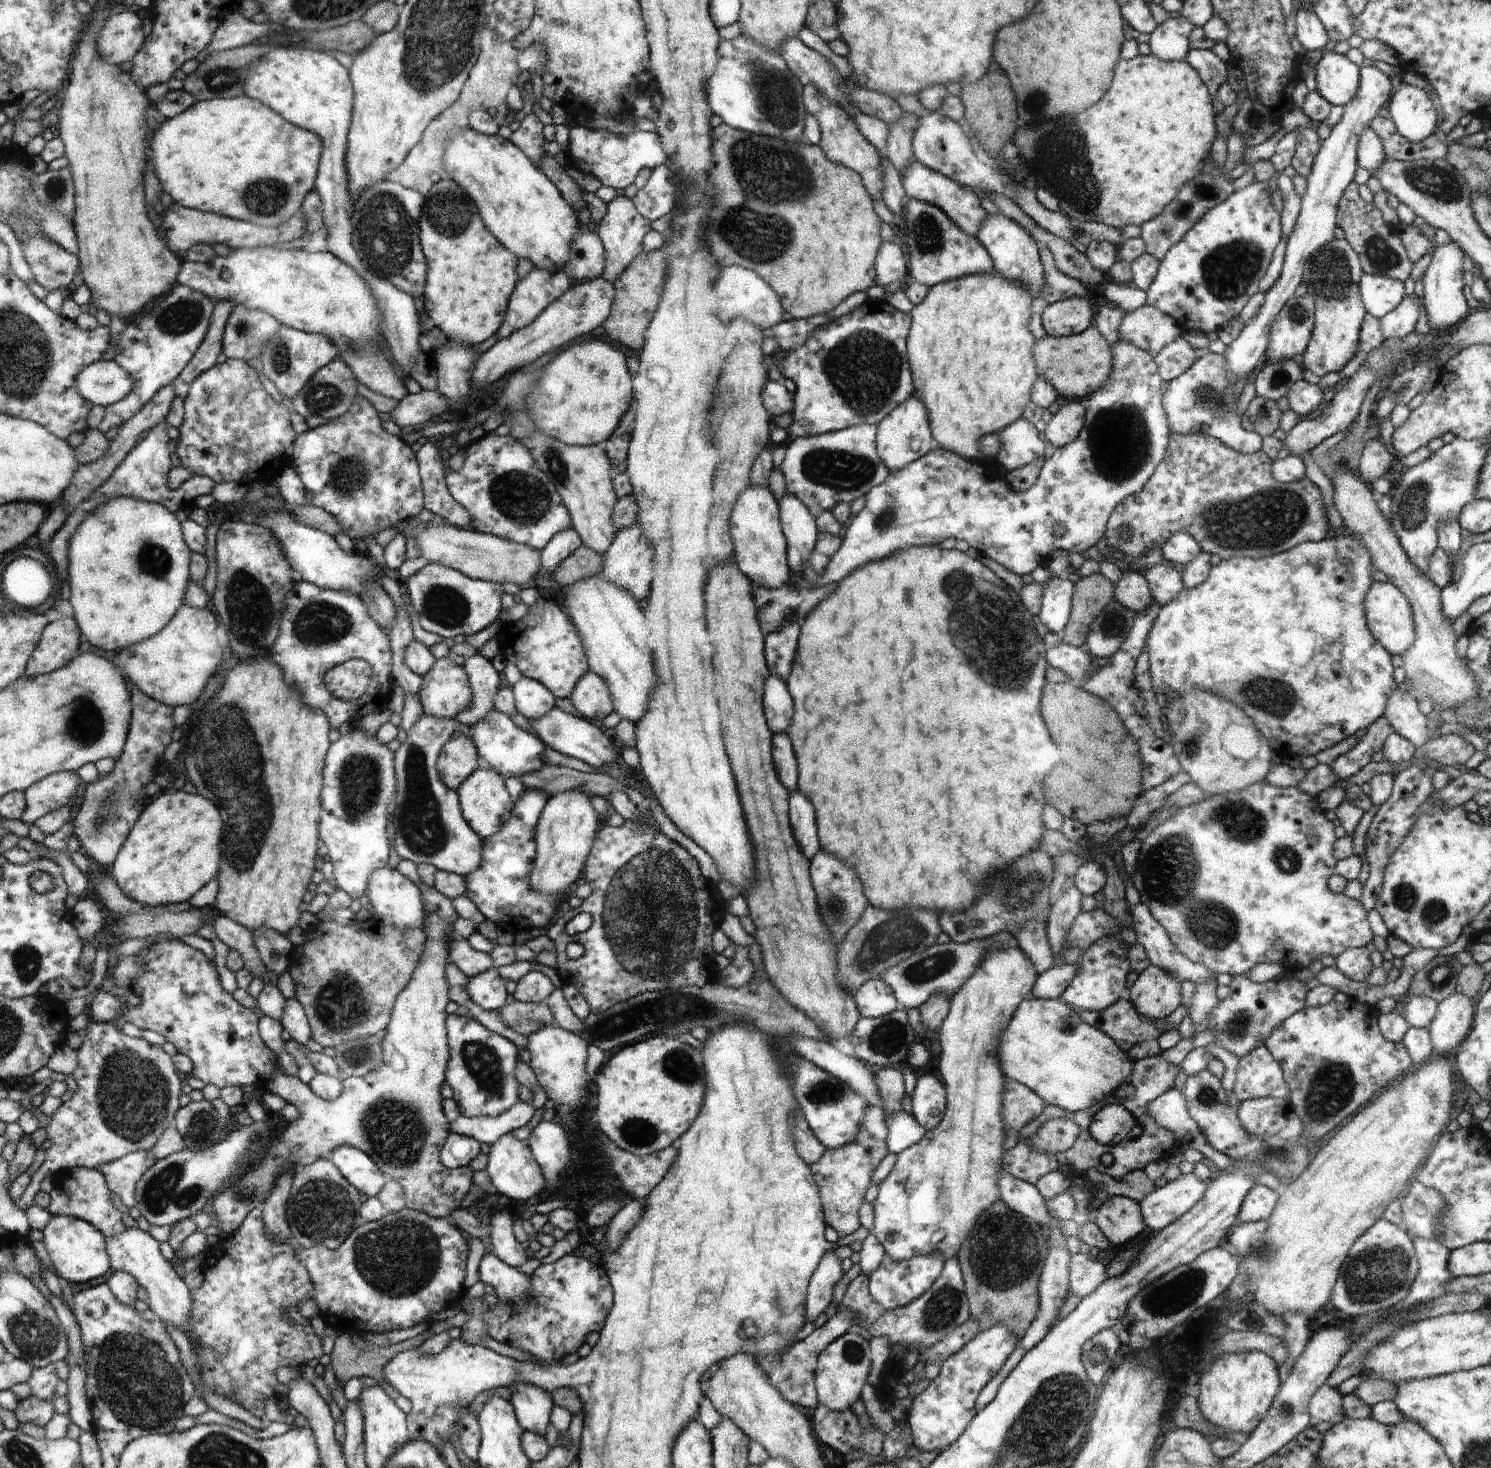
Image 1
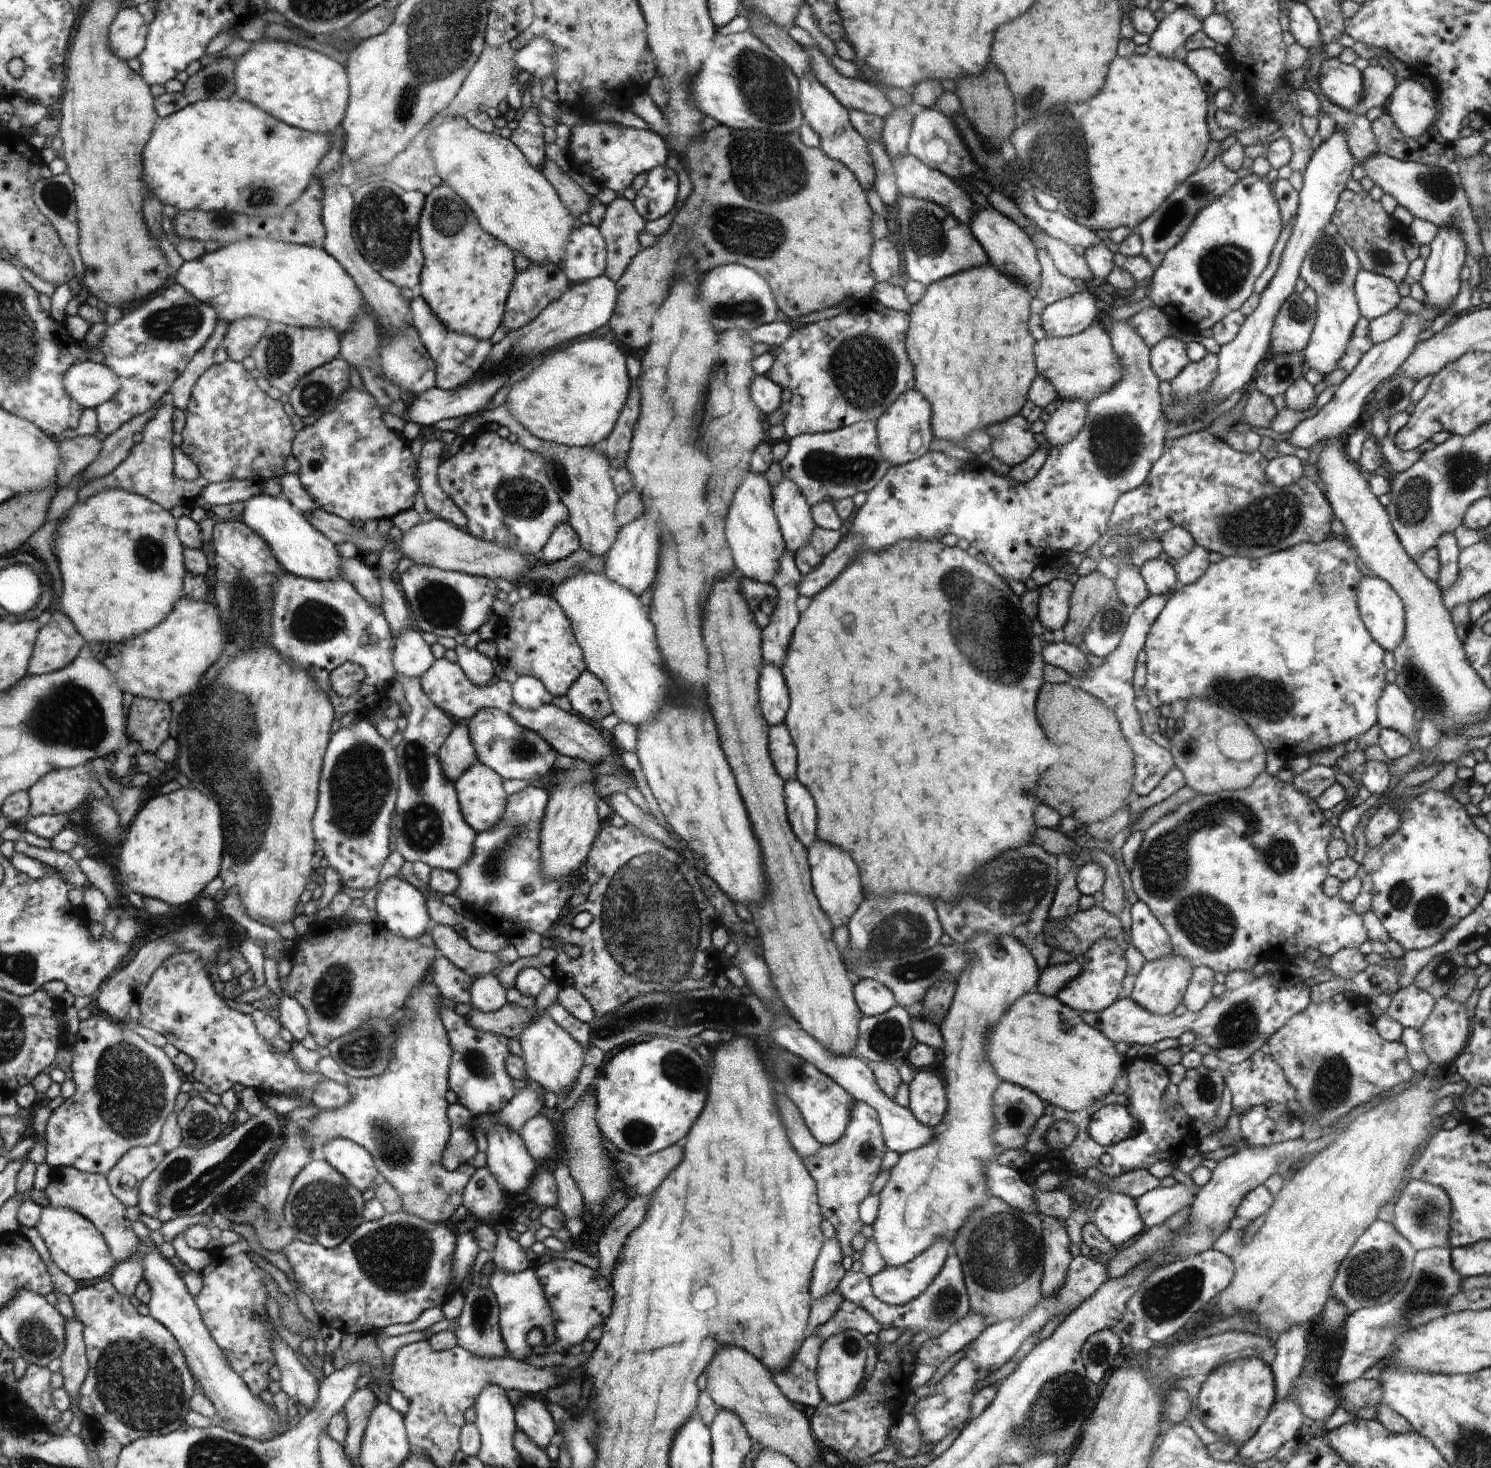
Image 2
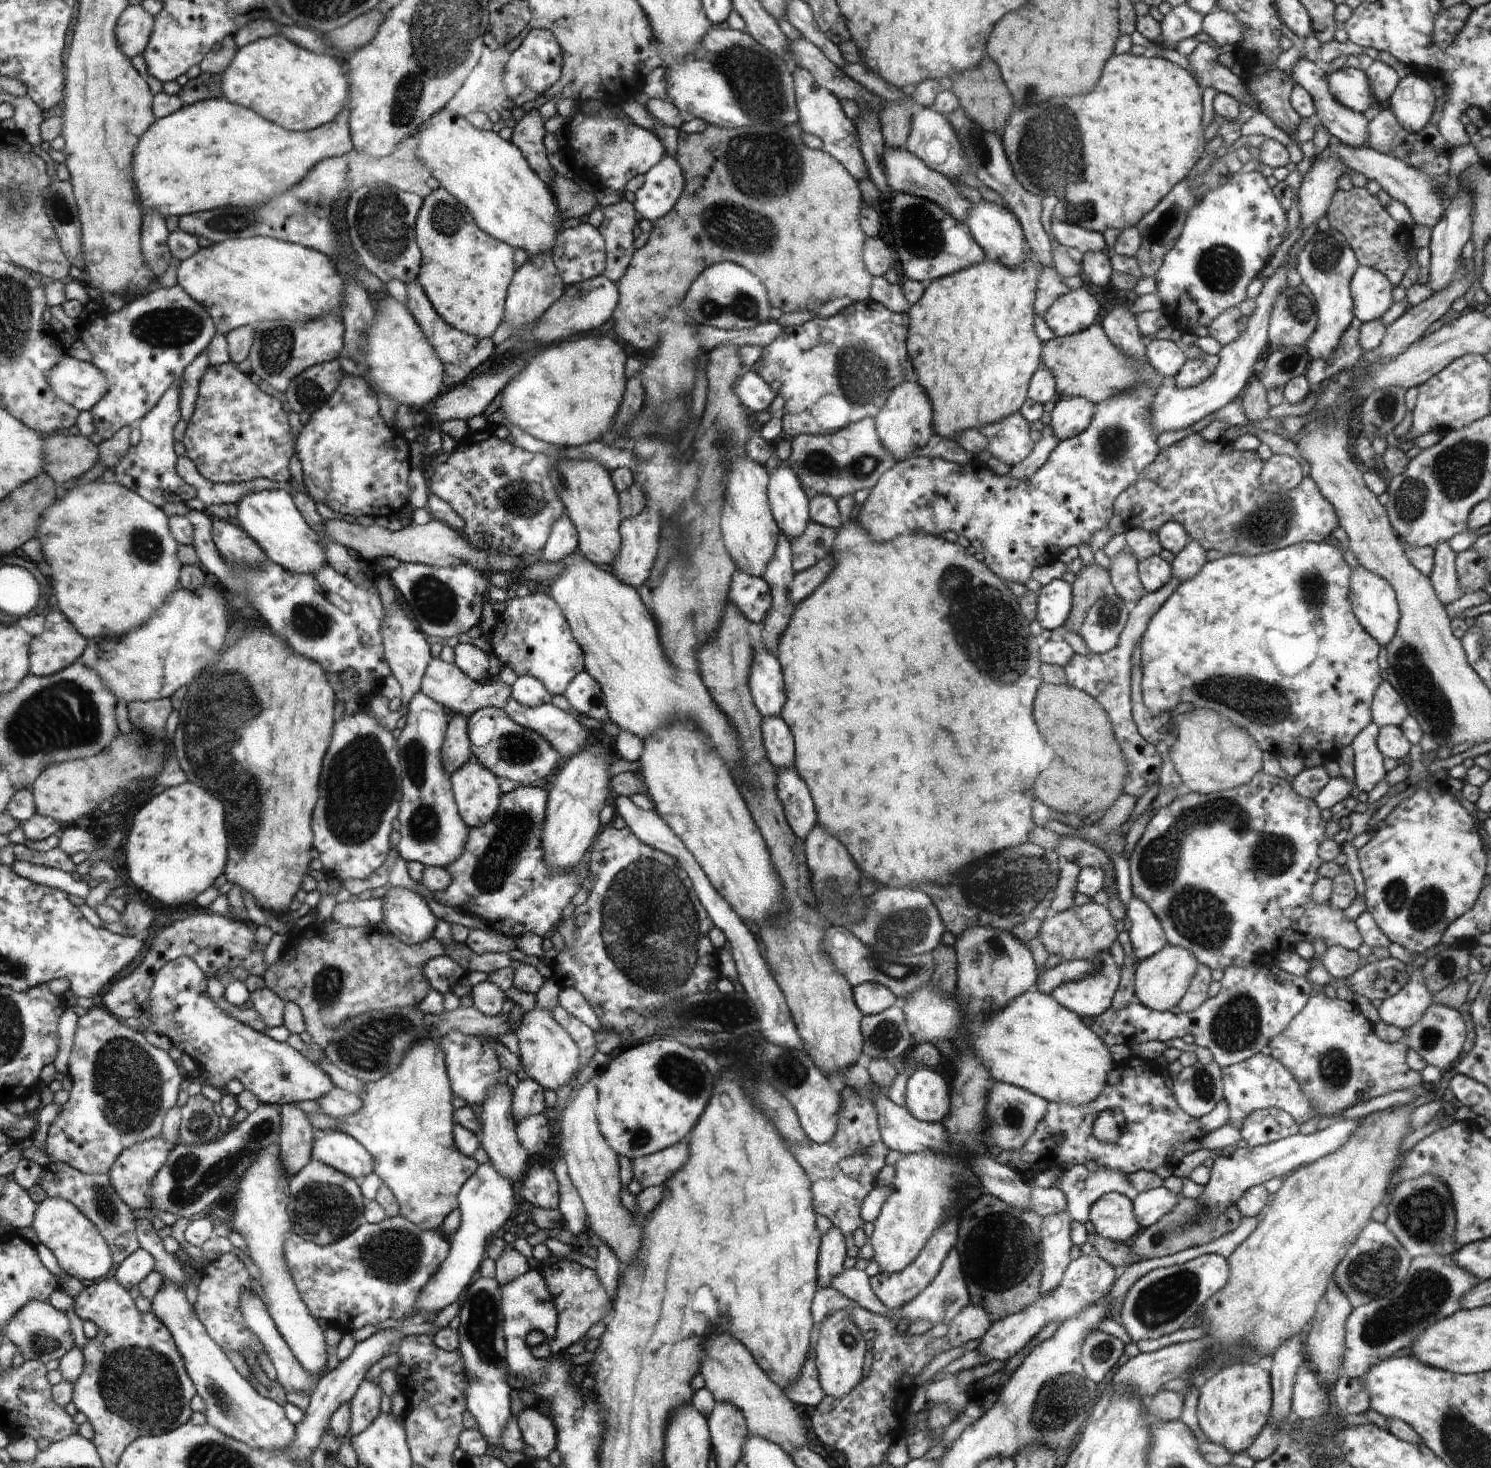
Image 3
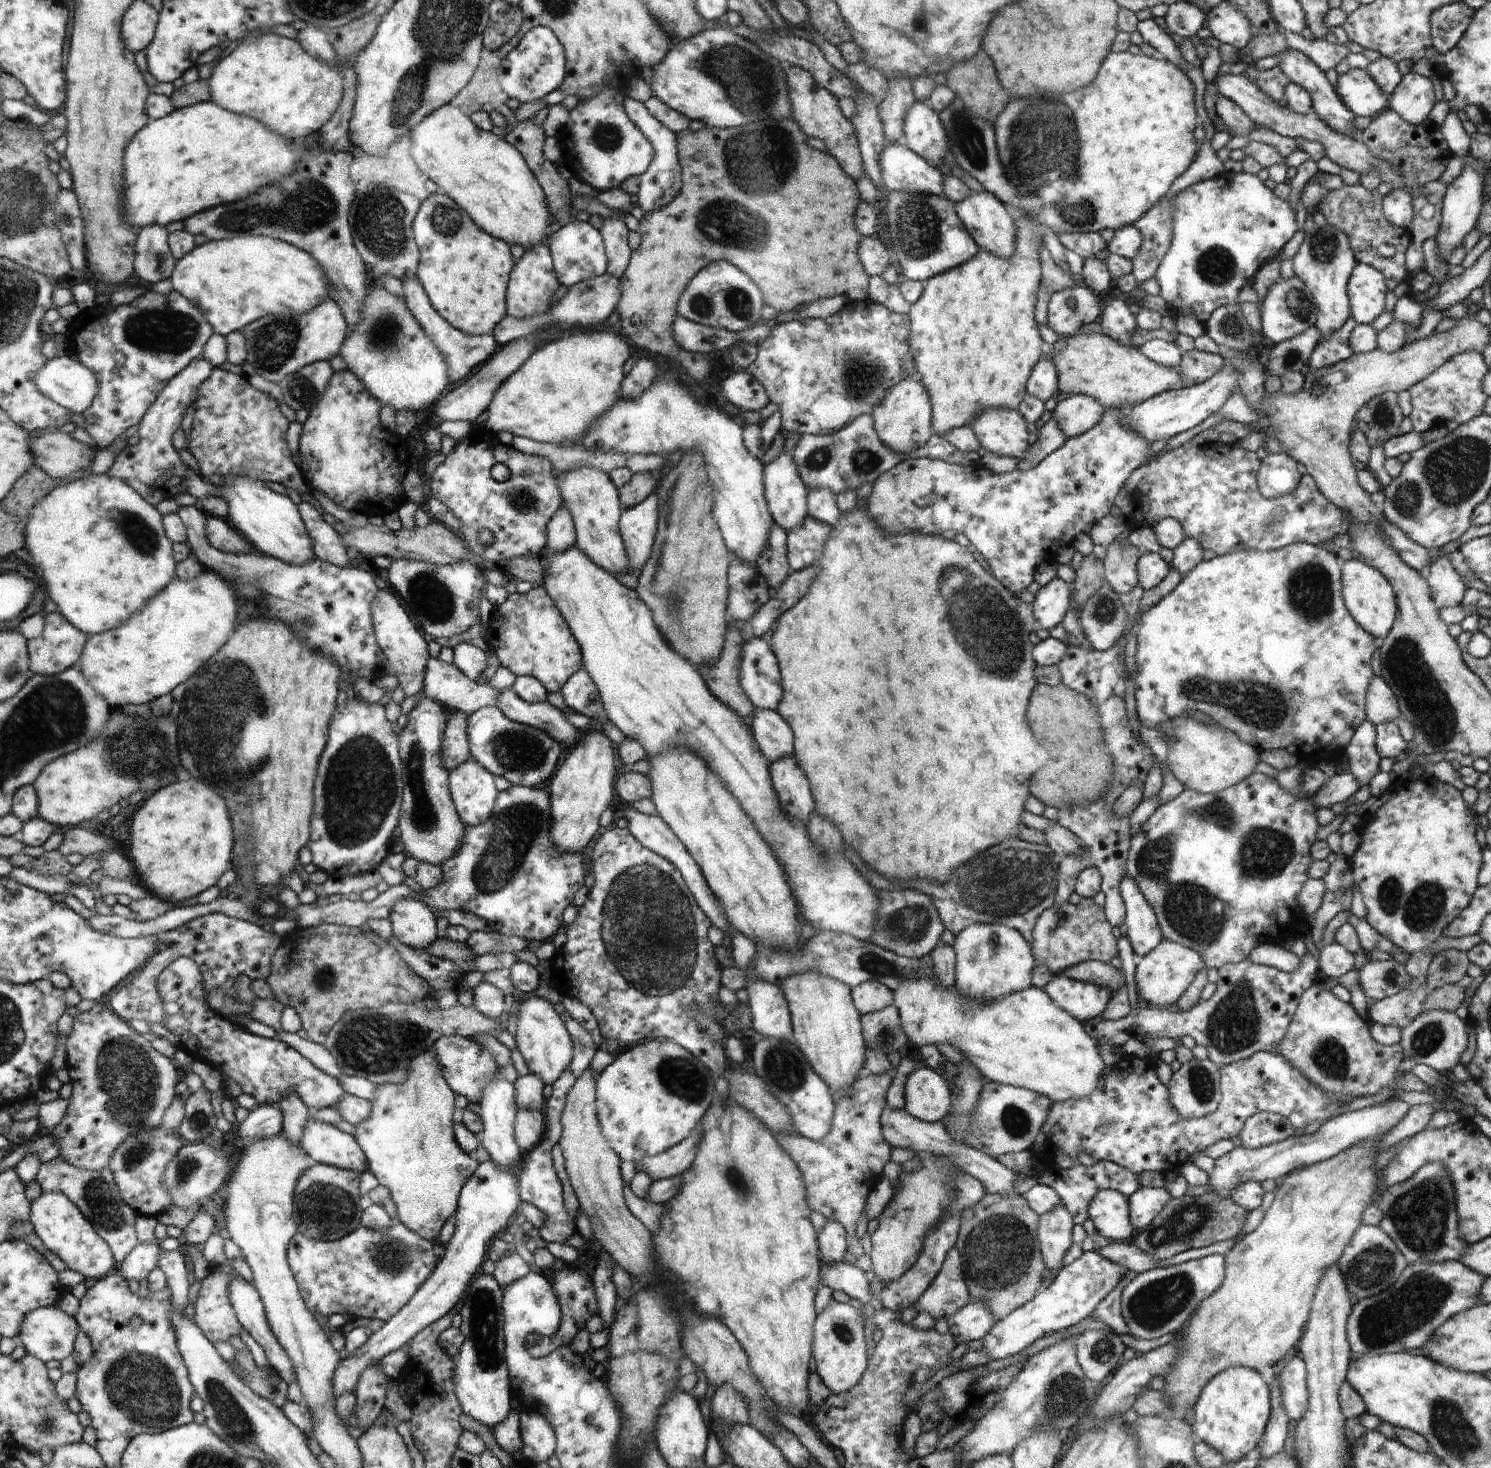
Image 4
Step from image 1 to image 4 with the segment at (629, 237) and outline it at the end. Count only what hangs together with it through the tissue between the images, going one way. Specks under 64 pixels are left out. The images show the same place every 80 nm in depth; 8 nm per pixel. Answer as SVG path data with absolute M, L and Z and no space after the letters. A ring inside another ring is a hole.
M614 210L615 215L610 215L603 220L600 228L605 241L605 252L608 254L609 268L607 273L620 279L628 270L630 246L628 246L628 230L622 216L630 213Z

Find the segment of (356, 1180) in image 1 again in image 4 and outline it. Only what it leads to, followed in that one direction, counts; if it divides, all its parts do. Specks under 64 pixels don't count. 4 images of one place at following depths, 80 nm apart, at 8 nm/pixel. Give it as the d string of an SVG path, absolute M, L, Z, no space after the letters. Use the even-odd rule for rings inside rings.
M322 1120L304 1122L300 1138L301 1149L312 1163L323 1163L360 1175L369 1168L368 1157L357 1139L336 1126Z

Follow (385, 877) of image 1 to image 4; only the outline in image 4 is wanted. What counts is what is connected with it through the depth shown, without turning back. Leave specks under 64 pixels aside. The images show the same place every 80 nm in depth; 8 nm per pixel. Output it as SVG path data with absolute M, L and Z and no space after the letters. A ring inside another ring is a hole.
M404 898L390 909L393 937L413 949L426 950L437 940L437 918L421 900Z

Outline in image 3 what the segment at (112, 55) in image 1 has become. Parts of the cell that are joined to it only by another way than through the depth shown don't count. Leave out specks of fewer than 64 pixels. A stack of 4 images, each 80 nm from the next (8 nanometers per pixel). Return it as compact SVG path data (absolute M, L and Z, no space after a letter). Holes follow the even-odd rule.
M134 1L124 11L118 23L117 37L122 50L132 58L144 55L150 44L154 16L146 12L140 1Z

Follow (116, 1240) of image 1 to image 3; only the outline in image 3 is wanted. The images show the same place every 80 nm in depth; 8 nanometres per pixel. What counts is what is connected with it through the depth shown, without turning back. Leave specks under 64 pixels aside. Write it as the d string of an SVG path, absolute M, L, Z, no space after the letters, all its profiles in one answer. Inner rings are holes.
M164 1278L157 1295L151 1300L151 1311L169 1328L186 1361L188 1373L206 1404L206 1424L254 1448L281 1451L293 1443L297 1428L286 1420L284 1407L277 1401L260 1395L236 1371L224 1349L209 1335L195 1308L188 1304L180 1285Z

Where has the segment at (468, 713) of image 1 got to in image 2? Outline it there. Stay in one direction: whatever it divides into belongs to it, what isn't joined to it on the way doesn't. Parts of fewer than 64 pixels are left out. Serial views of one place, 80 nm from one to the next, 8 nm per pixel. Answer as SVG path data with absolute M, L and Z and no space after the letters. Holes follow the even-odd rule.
M458 645L455 651L458 656L457 663L472 684L485 687L499 677L492 667L492 661L476 648L466 649L462 645Z

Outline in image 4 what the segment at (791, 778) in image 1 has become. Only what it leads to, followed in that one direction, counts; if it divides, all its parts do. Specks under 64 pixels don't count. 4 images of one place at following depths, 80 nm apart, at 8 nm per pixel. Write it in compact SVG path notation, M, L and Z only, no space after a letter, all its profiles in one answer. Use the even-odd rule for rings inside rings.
M757 709L750 726L757 746L770 764L793 756L792 729L777 710Z

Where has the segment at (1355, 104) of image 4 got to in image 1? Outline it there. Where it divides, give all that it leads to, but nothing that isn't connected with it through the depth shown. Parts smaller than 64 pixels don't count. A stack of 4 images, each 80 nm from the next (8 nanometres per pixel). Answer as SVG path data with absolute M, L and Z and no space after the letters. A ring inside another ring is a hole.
M1326 51L1315 70L1317 91L1331 105L1344 107L1354 98L1360 82L1359 66L1346 55Z

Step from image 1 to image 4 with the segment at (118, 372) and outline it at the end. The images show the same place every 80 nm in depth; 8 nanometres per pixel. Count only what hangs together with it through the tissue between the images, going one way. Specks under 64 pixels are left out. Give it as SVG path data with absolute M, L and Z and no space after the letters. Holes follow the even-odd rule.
M69 355L50 360L35 381L52 400L83 414L90 410L100 392L97 374Z

